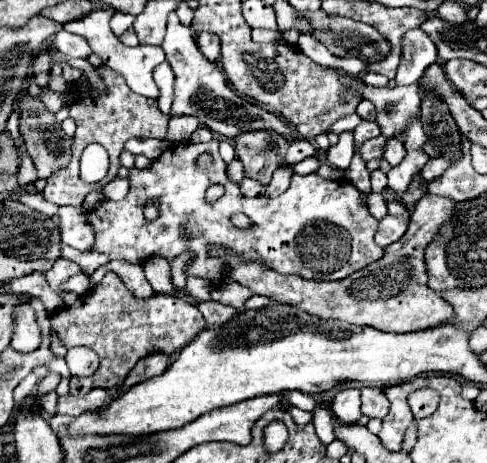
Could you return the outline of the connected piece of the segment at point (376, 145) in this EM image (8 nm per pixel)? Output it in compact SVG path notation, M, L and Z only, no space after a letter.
M378 136L378 138L366 140L364 144L360 144L360 146L356 148L356 152L360 154L360 158L362 158L364 162L368 162L368 160L372 160L372 158L380 158L386 140L388 140L386 136Z

